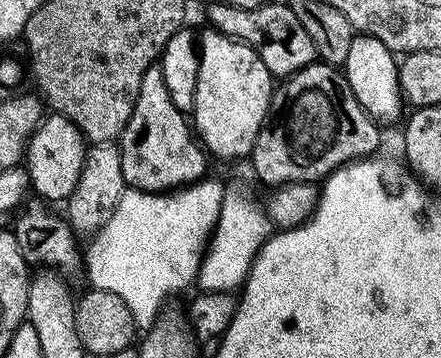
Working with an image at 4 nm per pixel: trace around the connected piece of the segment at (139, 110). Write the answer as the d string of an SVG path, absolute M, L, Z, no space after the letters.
M149 71L142 79L142 91L138 91L138 103L134 103L134 115L130 115L118 144L125 186L147 193L163 193L191 185L205 176L205 150L194 140L189 118L174 107L166 83L155 72Z

